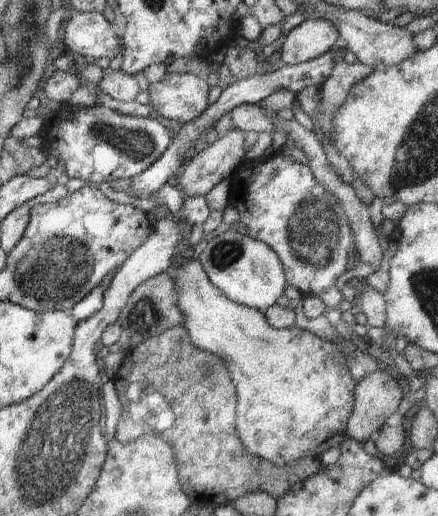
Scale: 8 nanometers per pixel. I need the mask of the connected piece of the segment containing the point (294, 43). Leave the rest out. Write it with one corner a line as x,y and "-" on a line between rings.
307,19
283,39
281,45
284,62
297,65
334,49
340,42
340,34
325,19

